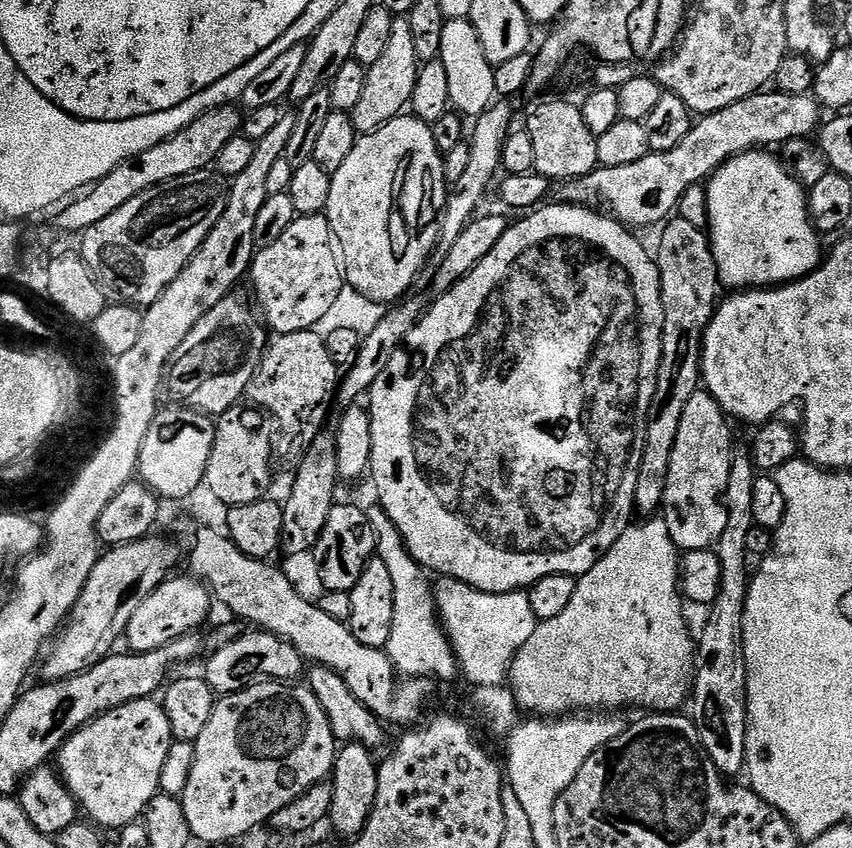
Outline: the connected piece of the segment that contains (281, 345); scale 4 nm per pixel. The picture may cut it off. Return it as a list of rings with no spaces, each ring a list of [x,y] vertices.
[[[310,331],[273,335],[264,350],[258,370],[254,370],[254,378],[250,378],[246,396],[247,399],[253,400],[249,401],[257,409],[265,413],[268,411],[276,419],[279,433],[288,432],[288,436],[296,436],[296,432],[304,432],[304,436],[308,436],[308,440],[314,442],[314,438],[321,435],[323,428],[320,427],[323,426],[324,419],[332,408],[332,400],[334,404],[338,396],[338,365],[334,362],[334,358],[330,358],[327,339]]]

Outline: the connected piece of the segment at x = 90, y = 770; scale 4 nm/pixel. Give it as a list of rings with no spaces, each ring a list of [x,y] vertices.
[[[152,698],[131,700],[128,704],[102,713],[86,727],[69,736],[68,741],[56,753],[54,764],[60,779],[72,791],[73,798],[80,805],[83,815],[101,829],[119,830],[132,820],[141,819],[148,809],[148,803],[160,792],[162,766],[166,766],[166,754],[170,754],[172,743],[174,737],[170,730],[170,718],[166,718],[163,703]]]

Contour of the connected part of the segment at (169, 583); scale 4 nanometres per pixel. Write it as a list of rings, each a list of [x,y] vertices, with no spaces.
[[[176,574],[163,580],[154,594],[150,594],[150,598],[146,598],[146,602],[134,610],[134,618],[130,618],[126,633],[127,647],[133,652],[149,652],[174,642],[174,638],[193,635],[197,631],[196,627],[207,618],[212,604],[214,605],[214,597],[209,587],[199,578]]]

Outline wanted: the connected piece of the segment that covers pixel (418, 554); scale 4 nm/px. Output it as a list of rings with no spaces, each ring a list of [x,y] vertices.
[[[559,202],[545,203],[535,210],[529,211],[520,221],[509,223],[508,228],[498,238],[498,246],[474,266],[472,272],[467,272],[449,292],[437,295],[433,304],[427,305],[426,311],[410,334],[404,339],[400,349],[393,354],[388,364],[388,371],[378,374],[378,382],[374,382],[370,393],[370,411],[372,413],[372,466],[370,477],[376,487],[376,496],[380,499],[383,515],[388,516],[396,529],[402,534],[405,544],[413,558],[429,573],[439,574],[444,578],[455,578],[474,586],[483,592],[519,592],[532,587],[538,578],[546,578],[546,574],[566,574],[567,576],[581,577],[589,572],[598,561],[614,546],[614,542],[630,527],[634,509],[628,505],[628,500],[636,500],[638,486],[638,470],[642,466],[642,454],[648,437],[648,414],[652,410],[652,399],[656,393],[656,379],[660,370],[662,358],[662,334],[664,333],[664,307],[662,306],[662,290],[660,289],[660,271],[656,265],[653,253],[647,252],[640,245],[640,240],[619,220],[611,215],[599,216],[596,210],[578,204],[562,204]]]

